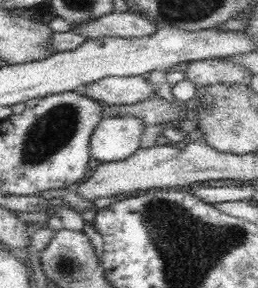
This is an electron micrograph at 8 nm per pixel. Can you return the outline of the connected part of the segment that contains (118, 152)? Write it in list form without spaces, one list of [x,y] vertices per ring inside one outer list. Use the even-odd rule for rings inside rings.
[[[131,113],[103,118],[90,141],[90,157],[100,163],[123,161],[133,155],[145,131],[145,122]]]

